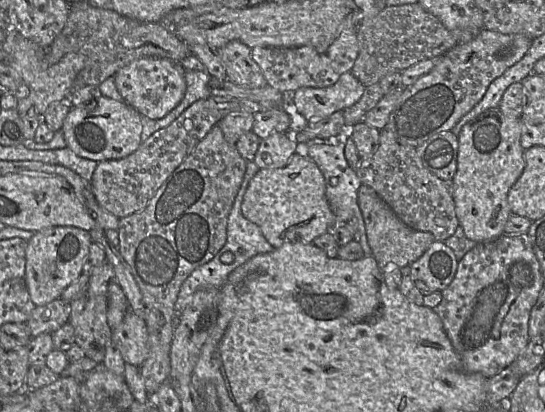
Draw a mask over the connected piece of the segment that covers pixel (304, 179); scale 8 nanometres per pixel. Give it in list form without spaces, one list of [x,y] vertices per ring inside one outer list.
[[[295,153],[287,165],[278,169],[260,169],[245,192],[241,211],[255,223],[275,248],[288,242],[312,243],[335,226],[335,215],[326,198],[325,178],[309,157]]]

